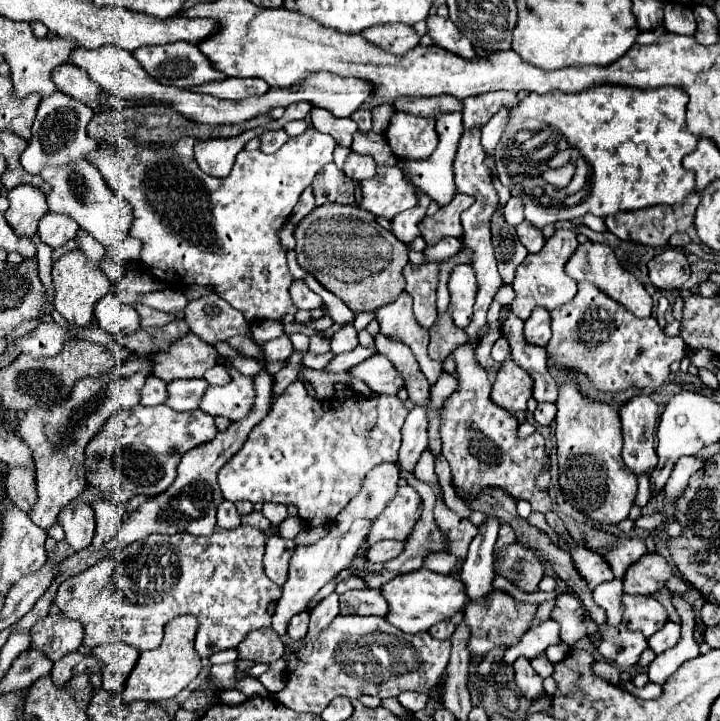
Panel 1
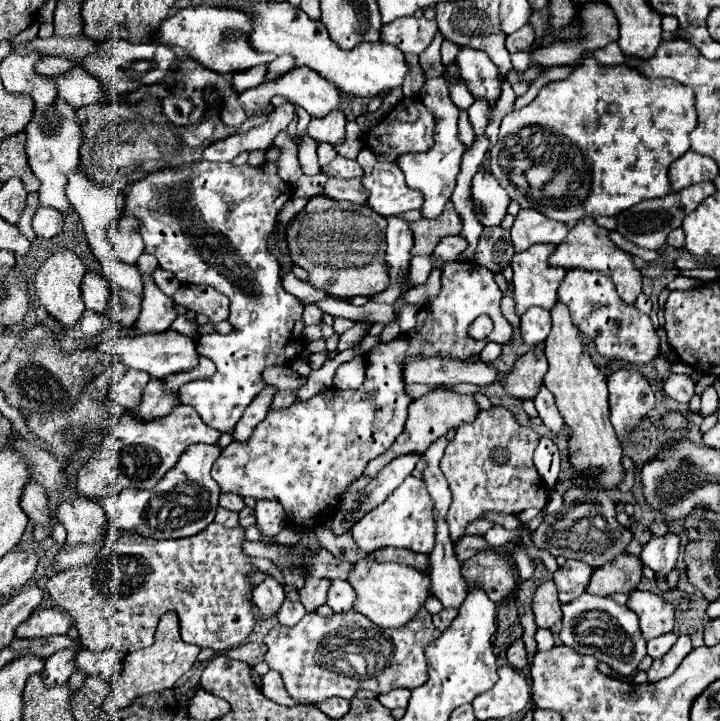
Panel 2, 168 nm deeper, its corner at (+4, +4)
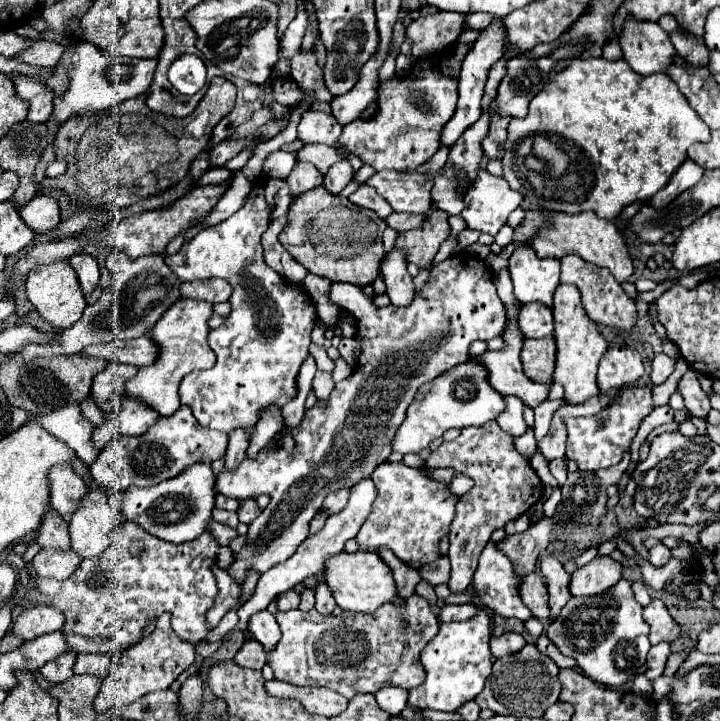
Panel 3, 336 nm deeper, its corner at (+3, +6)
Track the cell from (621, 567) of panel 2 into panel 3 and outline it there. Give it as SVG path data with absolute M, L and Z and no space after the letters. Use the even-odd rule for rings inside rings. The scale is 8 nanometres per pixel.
M595 557L585 567L577 569L571 579L571 595L599 595L611 589L623 577L623 565L611 557Z

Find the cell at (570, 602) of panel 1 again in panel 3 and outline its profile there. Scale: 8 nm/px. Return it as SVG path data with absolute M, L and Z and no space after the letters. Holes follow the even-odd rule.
M537 573L525 577L525 583L521 583L519 593L521 593L523 603L531 609L531 613L537 619L547 619L549 617L549 603L547 603L549 593L547 593L547 587Z

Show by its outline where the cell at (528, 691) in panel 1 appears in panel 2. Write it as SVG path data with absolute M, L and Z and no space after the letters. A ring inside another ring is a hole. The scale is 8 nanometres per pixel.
M522 637L512 639L512 643L510 643L508 649L506 649L506 655L508 655L508 663L510 663L514 669L524 671L524 669L530 665L530 661L528 661L528 657L526 657L528 653L526 653L526 647L524 647Z

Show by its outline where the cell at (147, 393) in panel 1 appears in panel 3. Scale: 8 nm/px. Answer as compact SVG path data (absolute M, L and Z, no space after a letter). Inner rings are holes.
M109 363L105 371L101 371L93 379L91 395L99 407L105 407L105 403L113 397L125 399L125 383L137 375L135 365L123 365L123 363Z

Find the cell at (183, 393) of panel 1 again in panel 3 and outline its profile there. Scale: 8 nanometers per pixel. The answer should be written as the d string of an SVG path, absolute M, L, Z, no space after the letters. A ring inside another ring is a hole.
M127 399L119 411L123 435L141 435L157 419L159 419L159 413L153 407L149 407L147 403L141 403L139 399Z

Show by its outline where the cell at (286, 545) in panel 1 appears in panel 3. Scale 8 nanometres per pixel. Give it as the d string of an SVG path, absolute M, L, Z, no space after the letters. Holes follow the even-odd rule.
M267 609L255 613L249 619L249 633L265 647L265 651L271 651L281 639L281 631L279 631L277 619Z

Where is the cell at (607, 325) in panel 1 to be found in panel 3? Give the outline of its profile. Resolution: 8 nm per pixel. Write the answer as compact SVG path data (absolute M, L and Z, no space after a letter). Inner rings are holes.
M565 255L561 259L561 283L569 283L579 289L585 313L597 325L605 325L617 331L631 331L637 325L637 305L633 299L627 297L609 269L585 263L579 255Z

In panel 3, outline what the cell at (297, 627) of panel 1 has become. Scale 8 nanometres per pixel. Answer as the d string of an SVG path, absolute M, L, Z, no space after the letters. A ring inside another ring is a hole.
M285 591L285 595L279 595L279 611L291 611L299 607L299 593Z

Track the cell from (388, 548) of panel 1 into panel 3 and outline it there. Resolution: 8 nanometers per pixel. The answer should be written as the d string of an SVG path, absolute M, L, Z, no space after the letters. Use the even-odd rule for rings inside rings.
M439 557L433 563L421 565L419 575L421 575L421 581L425 581L429 585L439 585L439 583L447 583L449 581L449 571L451 571L449 559L447 557Z

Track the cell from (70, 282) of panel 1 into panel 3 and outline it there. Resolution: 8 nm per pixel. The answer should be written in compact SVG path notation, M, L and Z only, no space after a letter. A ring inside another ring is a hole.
M67 259L53 261L53 263L39 265L39 267L31 269L29 275L27 275L25 287L27 287L27 299L33 303L37 313L45 321L49 321L51 325L55 325L59 329L67 329L73 323L77 323L83 309L87 307L85 295L79 287L79 279L77 279L77 275L75 275L75 271L73 271L73 267L69 265Z

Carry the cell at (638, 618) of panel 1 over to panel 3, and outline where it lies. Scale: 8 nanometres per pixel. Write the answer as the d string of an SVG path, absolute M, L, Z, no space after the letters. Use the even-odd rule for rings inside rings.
M651 599L651 603L643 607L643 617L651 625L649 633L651 643L661 643L661 641L671 643L679 637L679 625L673 621L661 599Z

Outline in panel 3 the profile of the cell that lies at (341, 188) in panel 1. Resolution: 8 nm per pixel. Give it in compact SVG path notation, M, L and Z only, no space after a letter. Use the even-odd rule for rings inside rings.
M361 185L355 193L349 195L349 199L351 199L355 205L359 205L359 207L365 207L365 209L375 211L381 219L387 219L389 213L393 211L393 209L389 207L389 203L385 203L385 199L381 199L381 197L377 195L377 191L373 191L373 187L369 187L369 185Z

